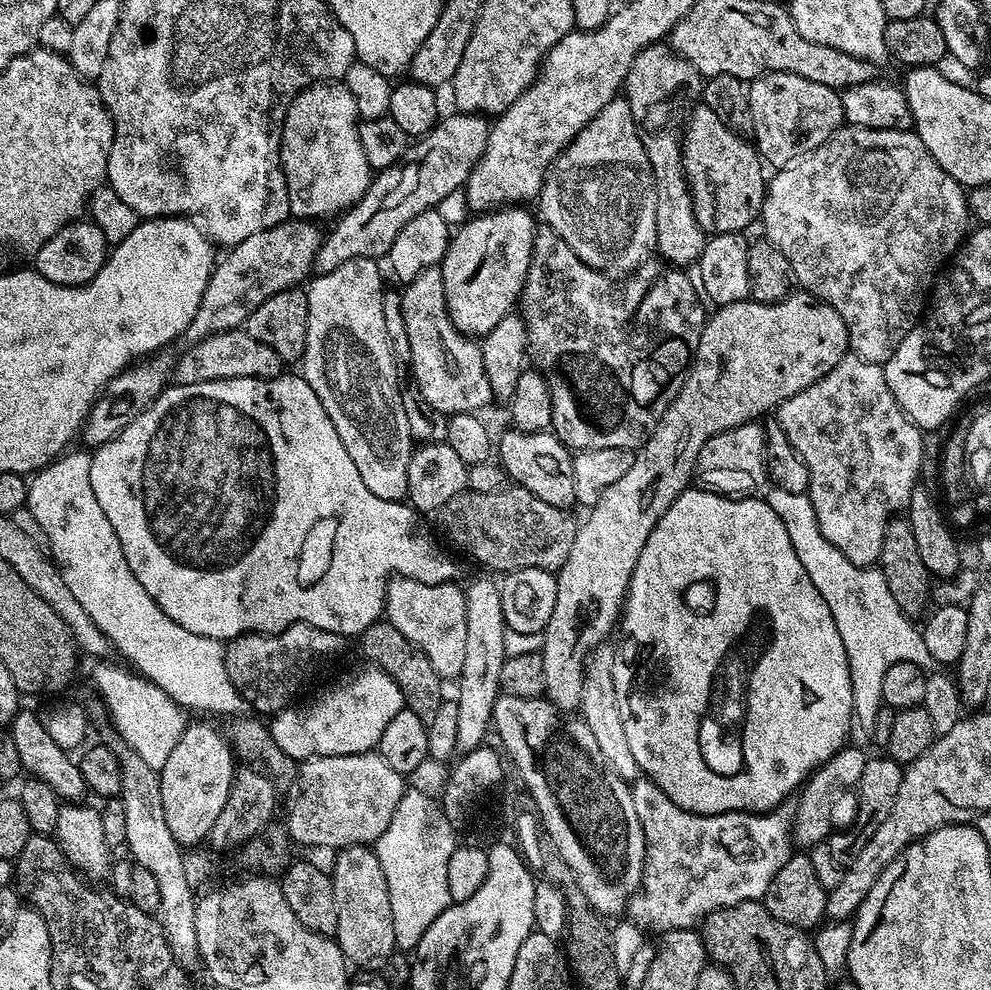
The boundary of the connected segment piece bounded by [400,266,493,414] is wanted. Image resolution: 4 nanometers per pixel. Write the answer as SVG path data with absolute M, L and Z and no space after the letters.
M439 267L424 269L400 292L406 338L410 338L412 379L426 402L445 414L479 413L483 404L493 403L490 382L482 366L480 344L458 331L448 313L446 290Z

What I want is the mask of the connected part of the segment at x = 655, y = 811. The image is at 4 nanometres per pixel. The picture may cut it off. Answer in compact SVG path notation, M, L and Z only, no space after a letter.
M638 778L631 783L634 810L638 813L640 836L645 856L643 885L631 899L630 915L640 928L652 927L656 934L673 932L675 928L691 928L692 920L701 912L724 904L727 908L747 900L763 901L774 874L794 854L792 821L796 818L795 803L785 802L771 812L727 812L721 816L699 816L682 810L653 780Z

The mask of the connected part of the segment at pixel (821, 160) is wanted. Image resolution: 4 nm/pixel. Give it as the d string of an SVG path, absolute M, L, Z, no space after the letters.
M841 126L829 140L822 142L822 146L818 146L806 156L801 156L799 160L781 167L777 172L780 173L773 180L771 177L766 184L762 213L763 235L774 246L778 246L778 250L782 250L782 254L786 254L796 275L797 285L805 293L815 296L817 300L823 300L825 304L838 310L848 331L851 351L860 359L870 361L871 364L881 366L887 364L894 354L894 350L898 350L898 346L902 346L902 338L906 338L906 334L910 334L910 330L915 328L925 315L926 305L929 303L930 293L933 291L938 273L949 263L950 257L961 245L956 241L956 236L964 240L969 231L970 209L966 188L955 181L950 174L946 174L946 170L942 170L942 166L938 166L938 162L934 162L930 150L926 150L922 138L916 135L915 131L903 132L889 128Z

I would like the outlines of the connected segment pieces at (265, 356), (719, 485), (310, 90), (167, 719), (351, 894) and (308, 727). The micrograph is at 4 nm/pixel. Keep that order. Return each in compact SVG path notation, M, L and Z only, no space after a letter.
M233 330L218 332L212 336L212 342L204 340L204 346L197 344L185 347L179 353L174 373L175 383L199 384L206 386L215 380L229 380L230 378L262 378L269 380L272 376L281 375L282 361L270 346L258 342L247 330Z
M751 422L726 430L706 442L698 454L695 479L707 491L718 492L721 496L744 498L759 493L756 491L765 487L767 463L768 441L764 438L764 429L759 423Z
M343 83L311 84L294 98L284 119L280 164L284 168L288 187L288 210L293 217L320 222L323 216L335 217L364 197L365 190L372 182L374 169L366 162L366 154L362 150L355 100Z
M106 662L97 663L100 665L97 666L92 680L96 683L105 706L108 707L108 716L116 727L115 735L132 747L148 766L157 770L166 766L166 758L170 758L174 746L178 746L178 738L182 738L184 733L185 709L175 704L170 694L166 694L164 688L160 688L148 677L132 670L126 672L122 668L114 668L110 664L102 663Z
M363 844L339 849L331 877L334 906L338 906L338 930L334 937L336 944L349 965L357 964L360 968L376 970L397 951L397 946L386 877L375 851Z
M365 667L365 672L356 672L349 680L328 688L317 700L304 704L301 708L289 706L275 713L270 720L270 731L274 742L291 760L303 762L313 760L315 756L345 756L359 752L373 751L382 738L382 730L390 723L390 718L403 710L402 690L379 668Z

